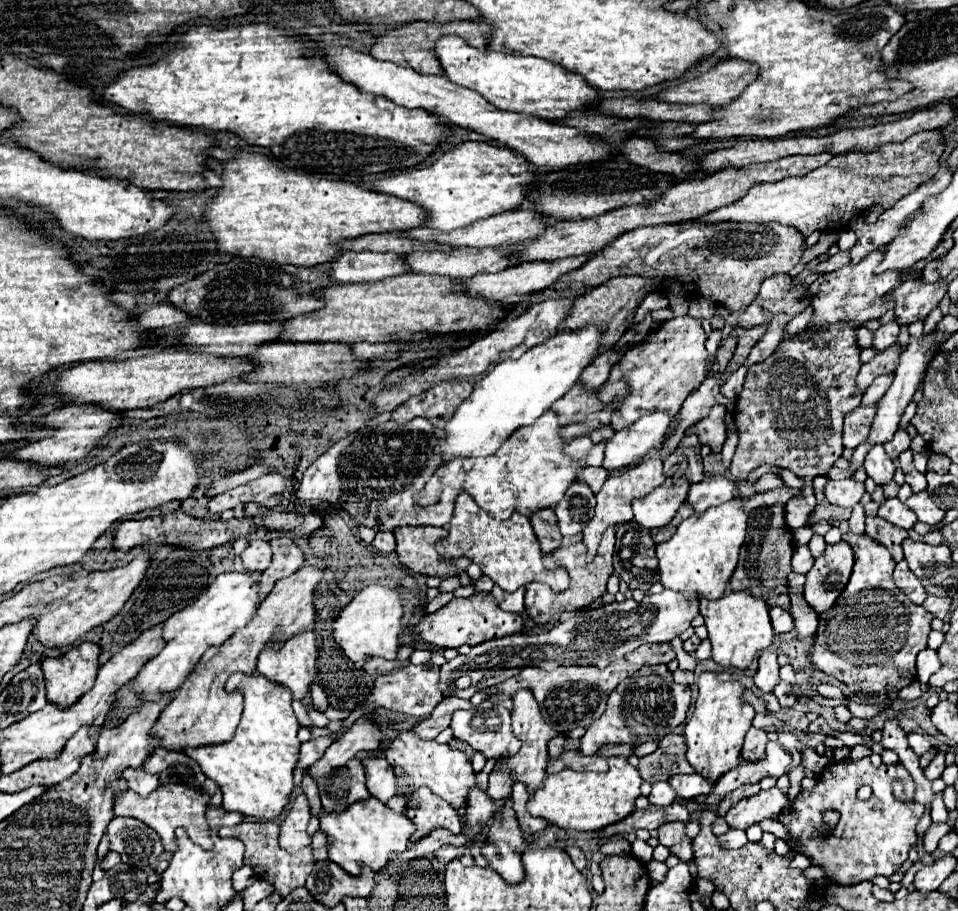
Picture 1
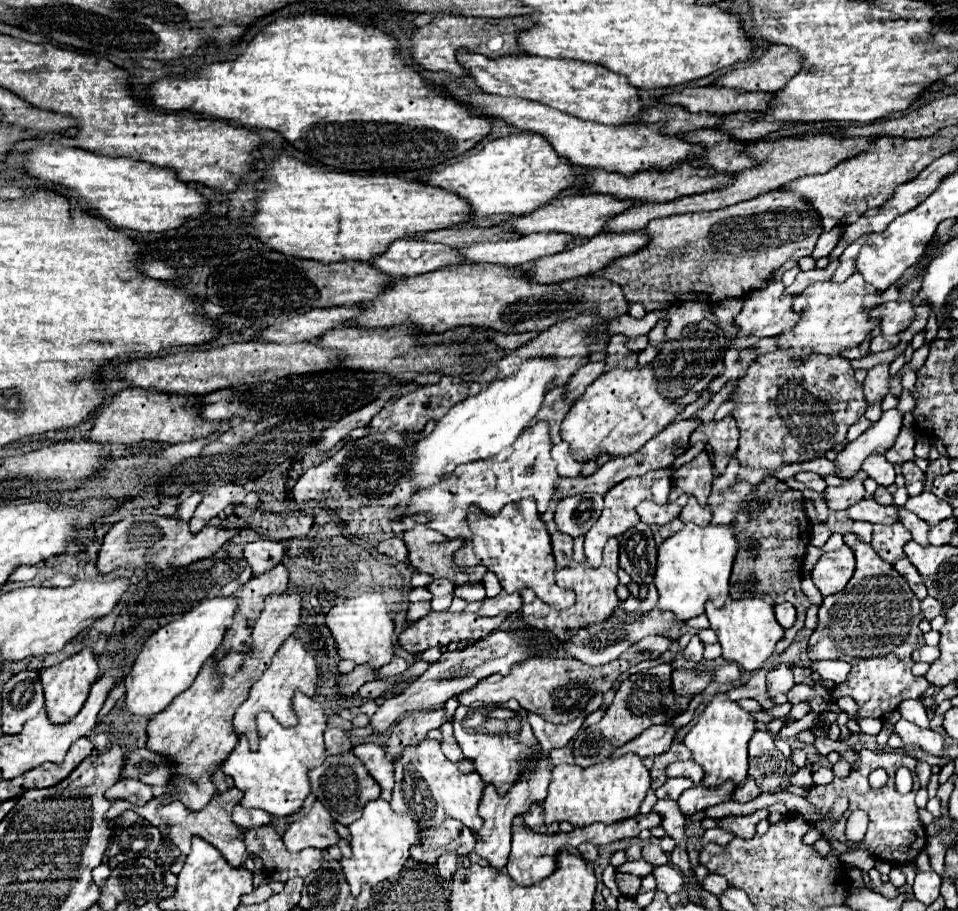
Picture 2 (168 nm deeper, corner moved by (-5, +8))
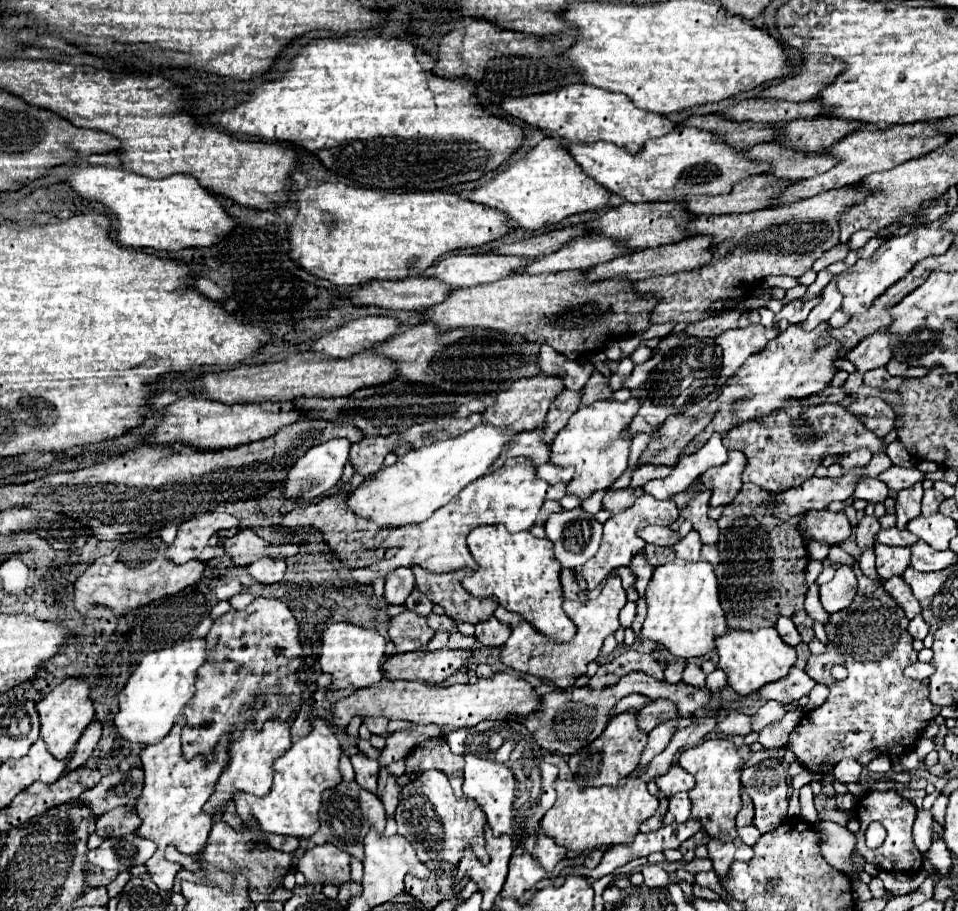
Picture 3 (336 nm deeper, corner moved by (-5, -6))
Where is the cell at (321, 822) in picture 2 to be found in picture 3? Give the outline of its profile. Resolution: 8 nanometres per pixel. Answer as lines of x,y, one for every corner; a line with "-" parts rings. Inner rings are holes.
320,844
300,856
298,872
306,876
308,882
332,882
342,884
350,880
350,854
336,848
334,844

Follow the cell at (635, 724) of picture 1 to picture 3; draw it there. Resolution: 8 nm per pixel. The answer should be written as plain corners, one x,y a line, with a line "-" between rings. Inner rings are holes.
628,710
614,716
608,722
606,730
600,734
600,738
596,738
594,742
590,742
590,746
584,746
582,750
570,756
568,764
574,774
574,782
580,788
604,786
604,784
616,786
622,776
628,776
638,766
646,744
648,744
648,734
638,728
638,714
632,714

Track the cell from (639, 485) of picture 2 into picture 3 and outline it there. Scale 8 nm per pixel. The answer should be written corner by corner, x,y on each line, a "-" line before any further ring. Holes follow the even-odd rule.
644,492
642,496
636,498
636,502
630,508
626,508
620,514
608,518
604,522
604,536
602,536
602,544
598,548
598,554
594,558
590,558
582,566
582,576
588,582
588,590
594,590
602,580
606,580
606,576
610,574
610,570
614,570
618,566
628,566
630,558
638,550
642,550
646,546
646,542
636,536
638,528
644,528
648,524
666,524
666,526
670,526
678,518
678,512
680,510
678,510
678,506
672,500
658,500
652,494

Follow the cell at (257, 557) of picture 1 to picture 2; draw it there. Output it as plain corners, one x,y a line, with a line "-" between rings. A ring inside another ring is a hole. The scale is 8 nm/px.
272,540
250,542
244,546
244,558
252,567
252,577
260,576
284,560
284,544

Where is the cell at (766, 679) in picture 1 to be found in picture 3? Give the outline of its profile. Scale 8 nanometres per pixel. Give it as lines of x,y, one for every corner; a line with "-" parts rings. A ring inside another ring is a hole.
768,700
768,702
766,702
762,708
758,708
758,712
752,716
752,730
758,732
758,730
762,730
764,726
782,720
784,714
786,714
784,704
776,702
776,700

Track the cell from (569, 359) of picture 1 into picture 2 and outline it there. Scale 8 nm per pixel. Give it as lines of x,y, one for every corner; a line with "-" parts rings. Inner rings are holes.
534,358
534,360
526,360
520,364
520,370
516,376
504,378
504,380
494,380
490,382
478,396
468,398
460,404
456,404
436,426
428,436
422,436
418,440
418,444
414,446
414,454
412,454
412,468
410,468
410,476
414,482
416,490
424,490
430,488
434,484
440,482
440,478
444,478
444,474
452,474
456,466
466,464
466,462
476,462
476,460
484,460
490,456
496,456
500,450
508,448
524,430
524,426
536,416
536,412
542,406
542,398
546,392
548,382
552,380
552,376
558,370
558,360
546,360
546,358

